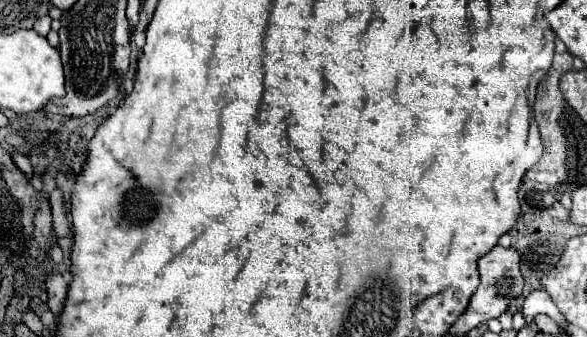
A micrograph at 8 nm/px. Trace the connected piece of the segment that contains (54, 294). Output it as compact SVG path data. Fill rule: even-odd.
M58 271L50 273L44 283L46 283L46 293L48 293L48 307L50 307L52 313L58 317L60 311L62 311L66 293L68 293L68 285L66 285L64 277L62 277Z

